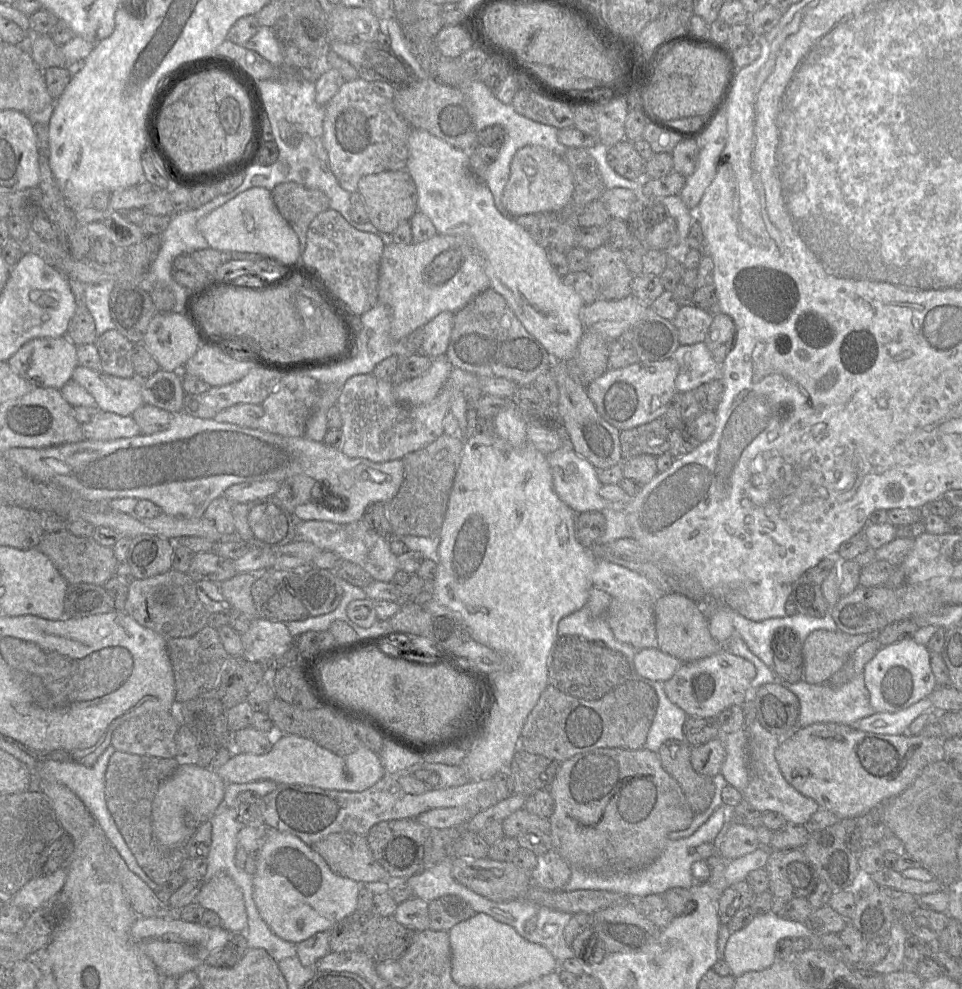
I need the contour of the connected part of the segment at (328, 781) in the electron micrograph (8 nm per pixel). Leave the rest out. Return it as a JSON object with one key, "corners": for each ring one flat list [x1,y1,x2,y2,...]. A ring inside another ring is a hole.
{"corners":[[275,734,273,747,267,754,235,753,214,771,227,784,271,780,276,784,306,785,346,792,362,792,385,775,378,754,363,744,350,754,337,755,309,739,287,734]]}

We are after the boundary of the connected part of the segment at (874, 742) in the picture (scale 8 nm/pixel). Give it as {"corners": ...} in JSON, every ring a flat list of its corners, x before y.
{"corners":[[824,722,782,738,775,759,785,780,839,819,856,818,904,792,930,764,944,759,944,738,885,735]]}

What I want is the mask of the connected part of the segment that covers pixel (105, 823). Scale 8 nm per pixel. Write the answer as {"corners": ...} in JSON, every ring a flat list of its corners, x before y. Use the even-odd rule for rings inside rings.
{"corners":[[109,746,102,755,97,759,93,766,87,767,77,761,71,760,48,760,40,762,40,769,46,774,51,775,56,781,68,787,84,803,90,813,94,816,99,826,104,831,109,842,115,847,119,855,125,861,128,868,136,874,148,887,154,892,156,897,165,905,168,905,171,893,163,885,155,883,140,867,135,856,127,846,121,835,106,803,105,796,105,775,108,768,109,760,112,754,117,751,113,746]]}

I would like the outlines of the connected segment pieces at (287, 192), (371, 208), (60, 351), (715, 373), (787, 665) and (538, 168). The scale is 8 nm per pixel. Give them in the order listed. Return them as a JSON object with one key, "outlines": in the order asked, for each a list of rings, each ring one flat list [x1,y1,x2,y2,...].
{"outlines":[[[295,182,280,183,271,192,280,214,298,236,301,260,308,228,319,213,330,209,329,199,322,191]],[[406,169,366,175,359,181,358,191,364,200,369,223,381,232,394,233,402,222,410,220,418,211,418,191]],[[68,337,36,338,25,343,13,356,7,360,10,368,27,382,41,388,60,390,68,381,78,366,77,346]],[[705,342,680,344,671,358,679,364,676,393,694,391,700,385,720,378,721,365,713,359]],[[782,627,772,639,774,670,785,682,795,683,803,678,802,643,790,628]],[[538,145,520,148,513,156,510,174,502,194,502,208,511,217,558,211,570,200,573,178,562,156]]]}

